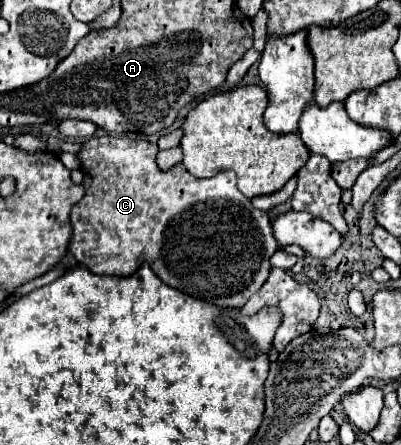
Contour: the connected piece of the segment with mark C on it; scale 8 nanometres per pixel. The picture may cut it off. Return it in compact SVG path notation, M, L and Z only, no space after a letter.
M102 136L102 138L90 138L84 146L82 152L78 154L78 158L82 160L82 172L84 172L84 188L86 194L84 198L74 204L72 208L72 240L70 240L70 252L76 256L76 260L80 264L84 264L90 272L94 274L108 274L108 276L130 276L134 274L144 262L150 264L150 268L154 270L154 274L166 282L168 286L182 290L188 296L194 296L198 300L206 300L212 302L216 306L224 306L224 308L242 308L250 296L254 292L258 292L258 288L264 284L268 272L270 272L270 256L278 250L276 240L272 238L272 228L270 228L270 218L266 212L256 210L250 204L250 198L246 198L238 188L236 188L236 176L234 172L220 172L220 176L214 178L194 178L182 164L170 168L168 172L162 172L156 164L156 154L158 154L158 146L146 140L130 140L130 138L114 138L114 136Z

